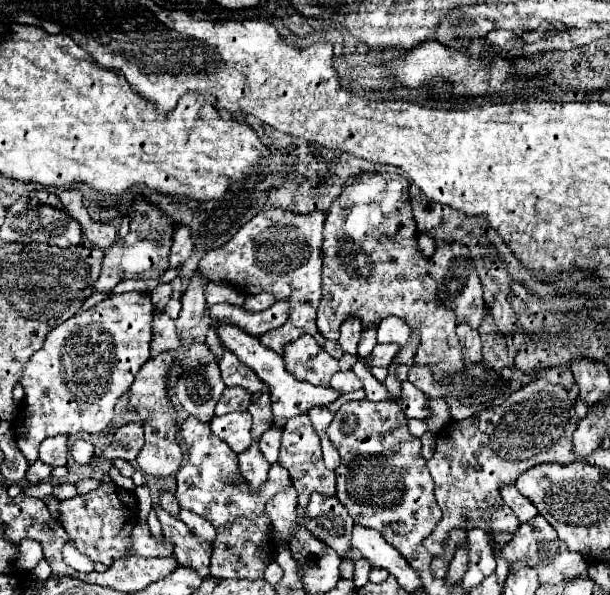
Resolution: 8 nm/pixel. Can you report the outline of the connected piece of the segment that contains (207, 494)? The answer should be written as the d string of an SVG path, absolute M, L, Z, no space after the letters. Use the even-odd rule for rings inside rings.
M187 417L181 425L181 437L187 445L189 459L177 473L177 501L183 509L189 509L203 519L207 519L217 529L217 541L213 543L211 575L213 577L243 577L243 579L263 579L263 571L269 561L275 559L275 549L269 543L267 529L269 517L265 515L265 503L269 497L281 489L291 487L291 475L279 463L271 465L267 483L259 493L247 493L247 489L231 489L227 477L237 469L237 455L233 449L211 433L209 425L203 425L197 417Z

